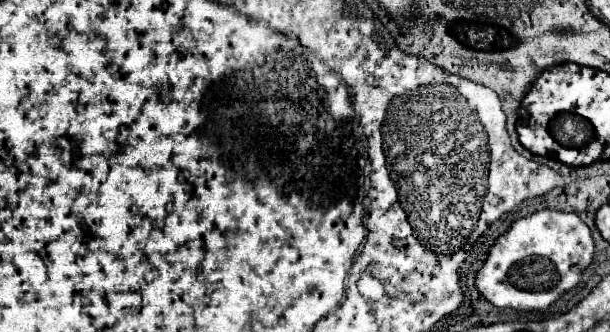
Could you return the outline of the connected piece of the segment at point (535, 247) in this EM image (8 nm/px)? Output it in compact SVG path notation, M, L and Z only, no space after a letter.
M538 210L526 218L516 220L506 234L502 234L488 250L488 256L480 270L476 272L478 292L496 308L514 308L514 310L544 310L556 302L564 292L572 290L582 272L588 268L594 256L594 240L590 228L576 216L556 210Z

